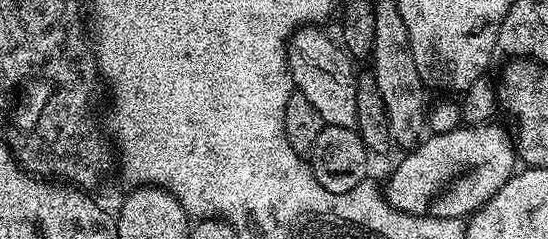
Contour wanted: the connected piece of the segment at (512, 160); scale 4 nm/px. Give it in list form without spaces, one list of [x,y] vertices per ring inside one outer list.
[[[490,121],[481,125],[459,126],[453,131],[430,134],[416,144],[390,175],[384,197],[400,213],[437,218],[463,219],[485,204],[514,174],[517,154],[512,134]]]

